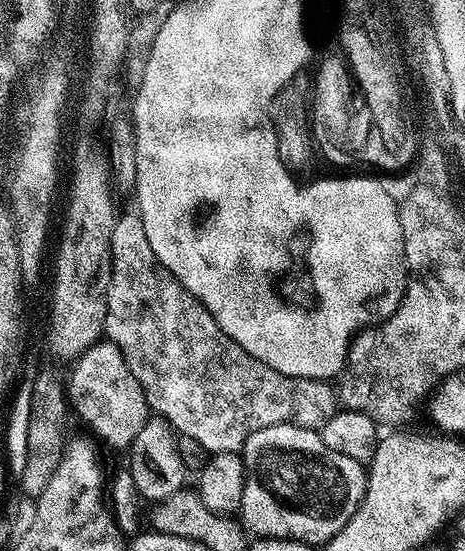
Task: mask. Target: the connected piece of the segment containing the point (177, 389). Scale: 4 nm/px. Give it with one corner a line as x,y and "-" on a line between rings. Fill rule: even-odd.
138,211
120,212
115,219
111,236
111,278
107,288
107,314
103,332
106,340
119,348
125,363
129,363
129,371
133,371
133,379
137,379
137,383
141,383
141,391
147,400
148,410
156,417
165,418
178,436
197,439
197,442
201,443
202,447
207,449
208,454
211,455
239,453
247,441
248,435
253,431
261,431
265,427
284,423
299,425
299,409
337,409
337,389
336,386
335,389
331,386
334,384
330,380
318,377
290,377
281,371
273,371
273,367
261,363
261,359
253,359
253,355
249,355
249,351
245,351
245,347
241,347
241,343
229,339
229,335
225,335
225,331
221,331
215,316
159,262
157,255
153,255
153,247
149,247
149,238
145,235
145,223

